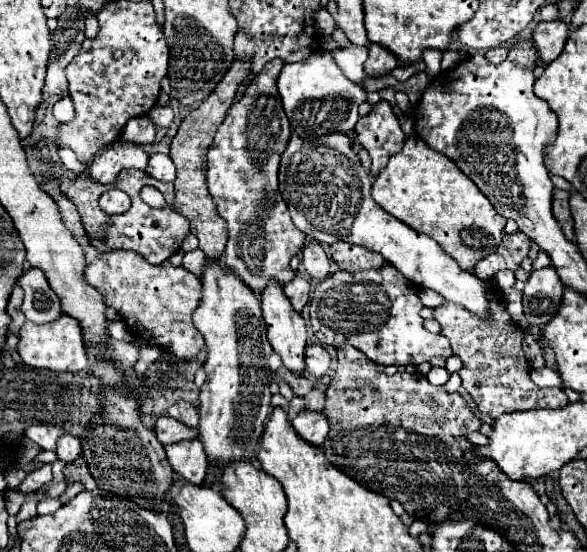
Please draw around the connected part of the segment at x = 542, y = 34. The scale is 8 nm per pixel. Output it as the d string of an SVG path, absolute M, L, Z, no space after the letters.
M553 20L553 22L539 22L531 34L531 42L539 54L541 62L551 62L555 60L569 36L569 28L563 20Z

